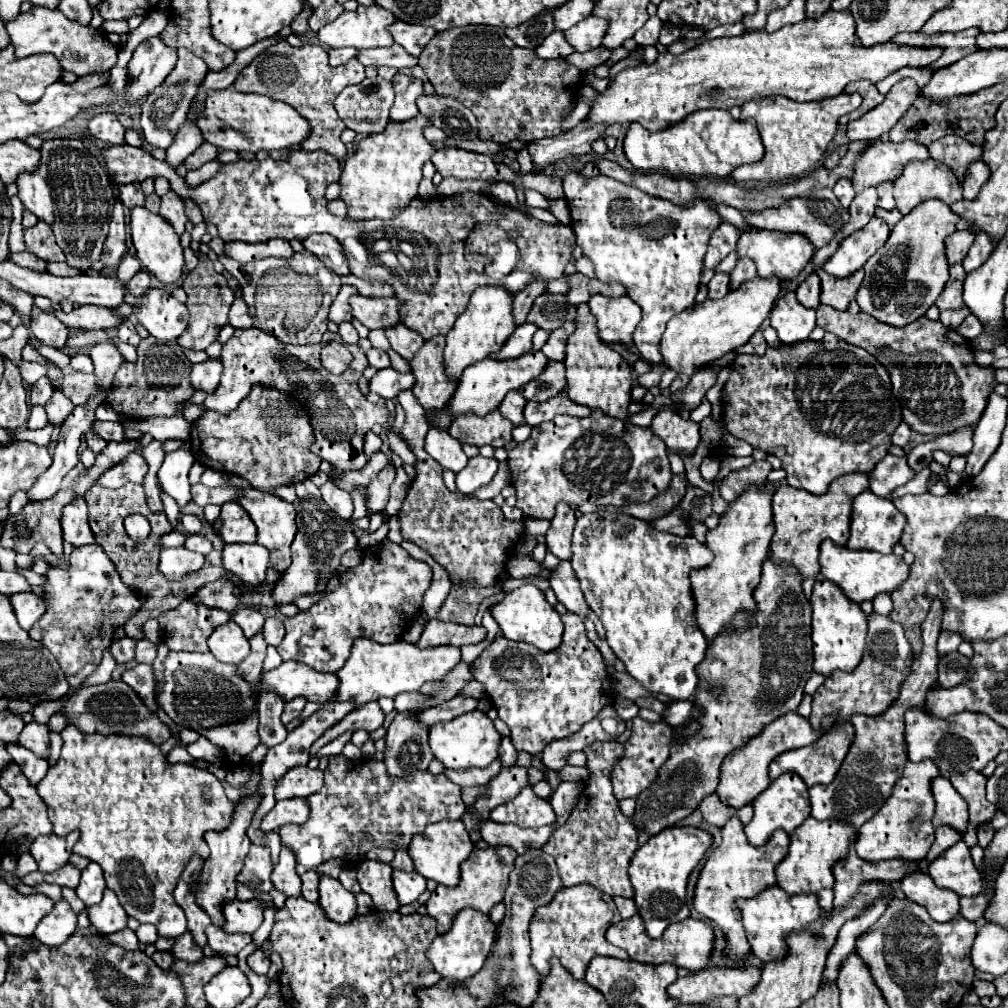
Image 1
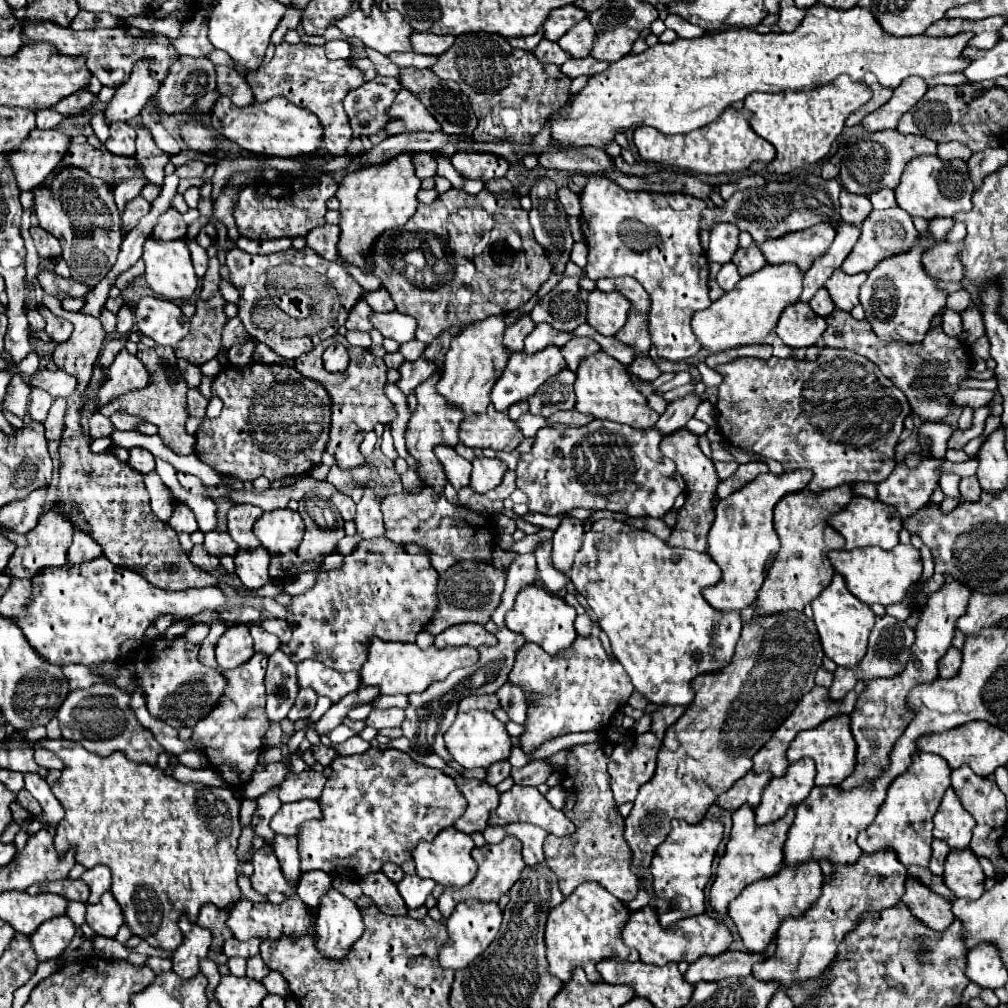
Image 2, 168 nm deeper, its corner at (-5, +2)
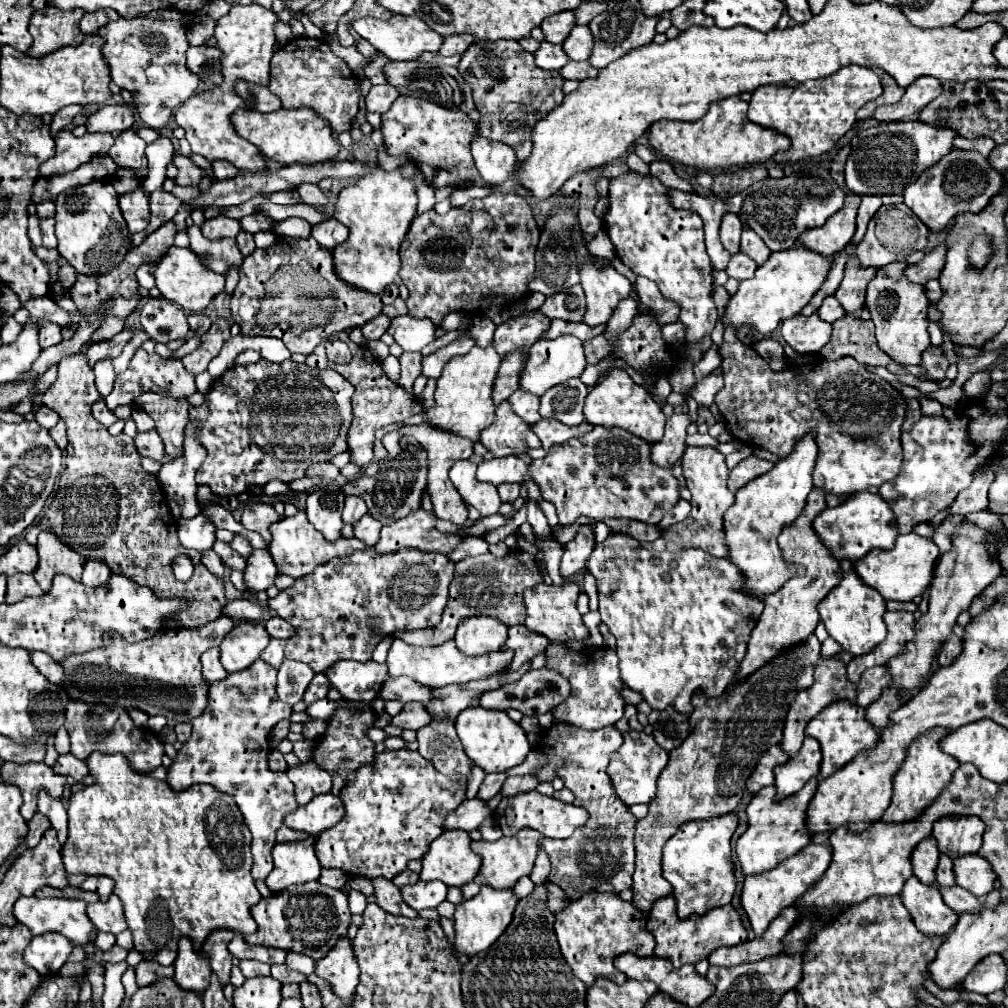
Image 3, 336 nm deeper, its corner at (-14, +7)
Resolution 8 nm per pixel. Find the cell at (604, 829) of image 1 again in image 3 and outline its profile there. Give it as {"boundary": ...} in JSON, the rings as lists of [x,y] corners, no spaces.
{"boundary":[[[552,722],[548,730],[540,734],[534,750],[546,756],[544,768],[534,776],[540,782],[552,782],[556,776],[564,780],[564,786],[572,790],[574,804],[590,810],[590,820],[564,840],[542,840],[540,848],[550,856],[552,872],[550,880],[558,884],[570,900],[578,900],[588,892],[612,892],[632,888],[634,874],[634,824],[638,822],[630,808],[614,796],[610,780],[606,776],[608,758],[622,746],[622,734],[616,726],[600,730],[584,730],[566,722]]]}

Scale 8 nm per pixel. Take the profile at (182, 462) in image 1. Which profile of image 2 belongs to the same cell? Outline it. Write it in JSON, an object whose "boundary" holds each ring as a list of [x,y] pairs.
{"boundary":[[[177,503],[175,505],[175,511],[173,511],[171,519],[169,519],[169,525],[173,525],[175,531],[187,531],[187,533],[197,531],[195,513],[185,503]]]}

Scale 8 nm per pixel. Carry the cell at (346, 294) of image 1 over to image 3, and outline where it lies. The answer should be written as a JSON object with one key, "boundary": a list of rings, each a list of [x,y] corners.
{"boundary":[[[376,316],[374,320],[370,320],[370,324],[362,326],[362,334],[366,340],[378,340],[390,326],[390,318],[388,316]]]}

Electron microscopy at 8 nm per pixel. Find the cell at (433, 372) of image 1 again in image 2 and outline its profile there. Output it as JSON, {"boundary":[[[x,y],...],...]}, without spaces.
{"boundary":[[[437,363],[439,367],[439,373],[431,375],[427,381],[423,381],[417,389],[415,389],[415,397],[417,397],[417,407],[411,415],[411,421],[409,421],[409,427],[407,427],[407,449],[409,453],[419,461],[419,477],[423,479],[423,483],[427,485],[433,485],[435,487],[435,493],[443,493],[443,487],[447,483],[447,477],[445,473],[441,471],[441,463],[437,461],[437,457],[433,457],[433,447],[443,443],[443,445],[457,445],[459,443],[459,437],[457,437],[457,431],[459,431],[459,423],[461,423],[461,409],[449,401],[445,401],[443,395],[437,393],[437,381],[441,379],[441,369],[443,369],[443,363]]]}

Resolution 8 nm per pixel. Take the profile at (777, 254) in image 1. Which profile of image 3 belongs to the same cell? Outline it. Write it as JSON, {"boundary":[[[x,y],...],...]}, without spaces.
{"boundary":[[[846,192],[846,200],[842,212],[836,212],[822,228],[812,228],[802,234],[802,242],[808,250],[818,252],[822,256],[834,256],[842,252],[856,230],[856,212],[860,206],[860,196],[854,192]]]}

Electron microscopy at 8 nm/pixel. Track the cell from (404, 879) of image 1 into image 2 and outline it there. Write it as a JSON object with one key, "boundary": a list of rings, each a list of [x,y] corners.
{"boundary":[[[405,875],[403,881],[397,883],[401,897],[405,899],[405,905],[409,909],[421,907],[425,903],[425,899],[431,895],[435,883],[431,879],[421,879],[417,875]]]}

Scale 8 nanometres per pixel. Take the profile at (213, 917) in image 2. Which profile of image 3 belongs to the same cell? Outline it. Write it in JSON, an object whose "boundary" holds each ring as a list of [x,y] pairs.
{"boundary":[[[228,930],[212,932],[208,936],[208,940],[204,942],[204,946],[202,946],[202,952],[208,956],[210,968],[218,976],[220,986],[228,984],[228,980],[230,980],[230,968],[232,968],[232,956],[230,956],[230,952],[226,948],[226,938],[224,938],[228,934],[234,936],[234,932],[228,932]]]}

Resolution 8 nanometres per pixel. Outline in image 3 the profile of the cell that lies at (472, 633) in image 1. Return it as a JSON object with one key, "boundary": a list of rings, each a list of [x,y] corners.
{"boundary":[[[474,616],[458,624],[454,640],[458,650],[470,656],[476,656],[476,654],[488,654],[488,652],[500,650],[506,642],[506,632],[508,628],[496,618]]]}

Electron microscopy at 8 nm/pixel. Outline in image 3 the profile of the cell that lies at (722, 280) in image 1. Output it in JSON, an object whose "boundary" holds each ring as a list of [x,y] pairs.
{"boundary":[[[738,252],[738,254],[734,254],[734,256],[732,256],[732,260],[730,260],[730,264],[728,264],[726,272],[728,272],[728,276],[730,276],[730,278],[746,280],[746,278],[752,278],[752,276],[754,276],[756,268],[758,268],[758,264],[756,264],[750,256],[746,256],[746,254]]]}

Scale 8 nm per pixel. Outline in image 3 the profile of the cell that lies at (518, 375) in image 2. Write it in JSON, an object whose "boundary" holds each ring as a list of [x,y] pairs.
{"boundary":[[[560,336],[556,340],[538,340],[538,344],[530,348],[530,358],[520,378],[520,390],[542,396],[552,386],[564,384],[570,378],[578,378],[584,372],[584,368],[586,368],[586,358],[584,358],[582,340],[574,336]]]}

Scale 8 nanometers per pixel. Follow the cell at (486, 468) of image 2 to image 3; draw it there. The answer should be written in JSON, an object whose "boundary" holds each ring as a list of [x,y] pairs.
{"boundary":[[[506,456],[506,458],[492,458],[492,460],[482,460],[478,464],[476,478],[480,482],[490,482],[490,484],[504,484],[504,482],[516,482],[522,484],[526,476],[526,462],[520,456]]]}

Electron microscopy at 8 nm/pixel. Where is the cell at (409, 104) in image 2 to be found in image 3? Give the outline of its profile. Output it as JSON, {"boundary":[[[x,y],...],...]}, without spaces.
{"boundary":[[[398,96],[390,110],[382,114],[382,134],[388,156],[410,156],[432,188],[486,186],[470,154],[470,142],[476,132],[478,124],[464,112],[448,110],[412,96]]]}

